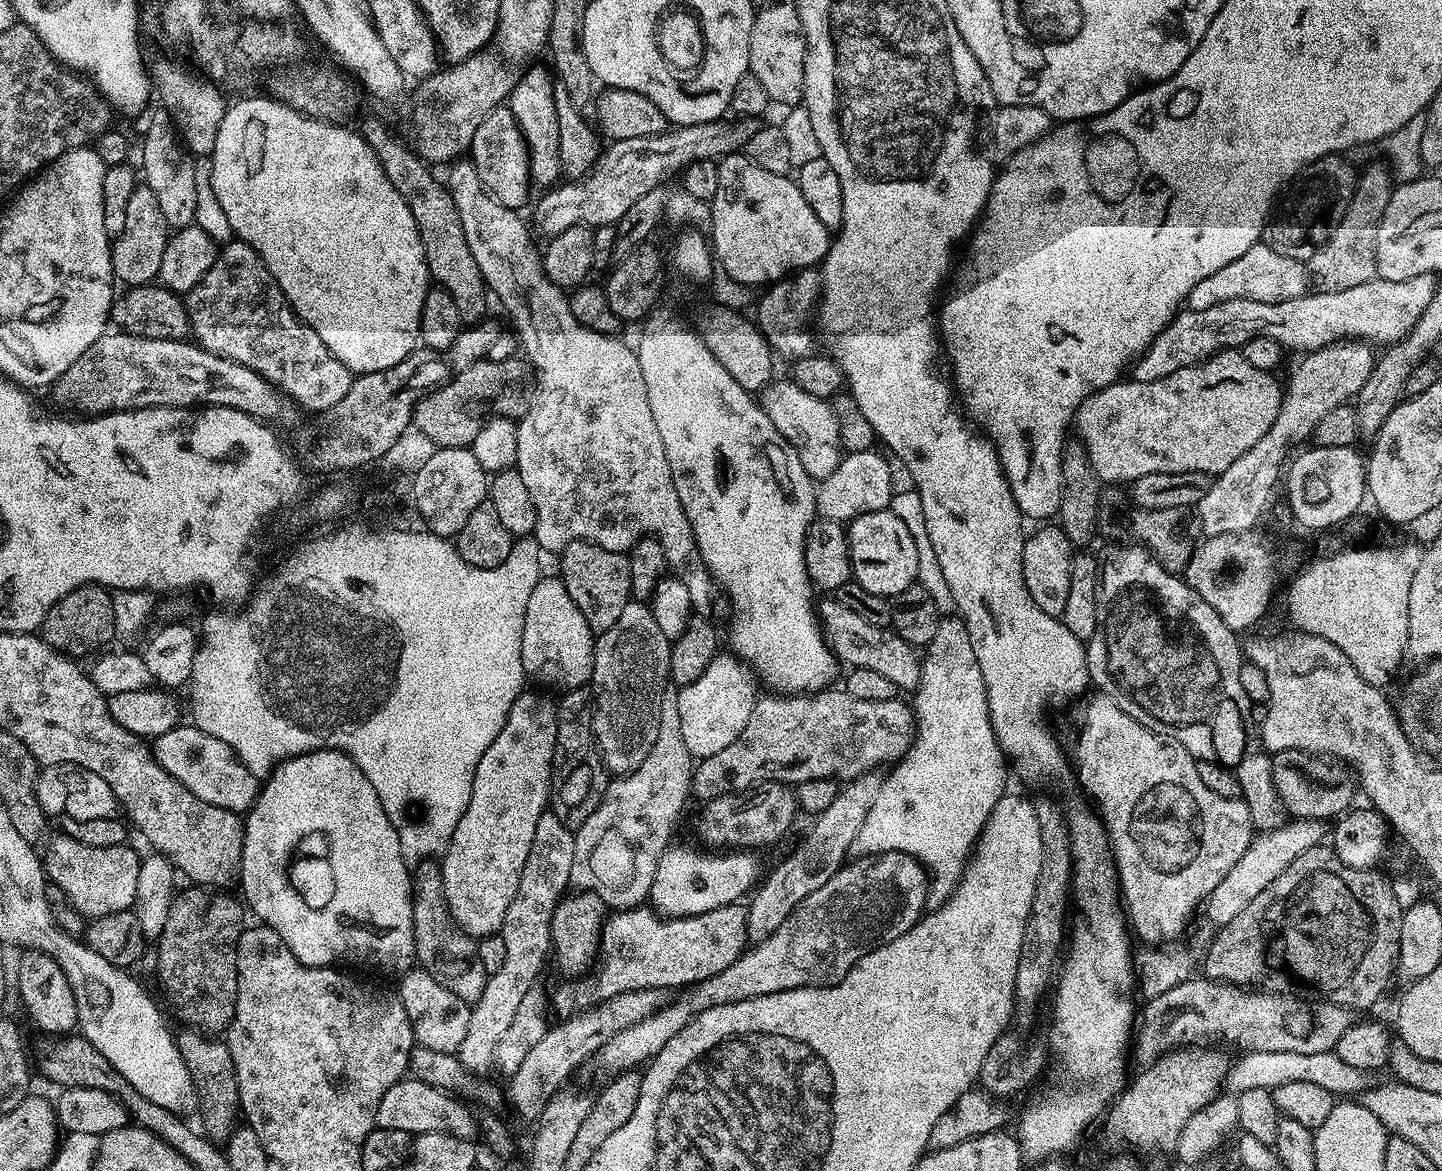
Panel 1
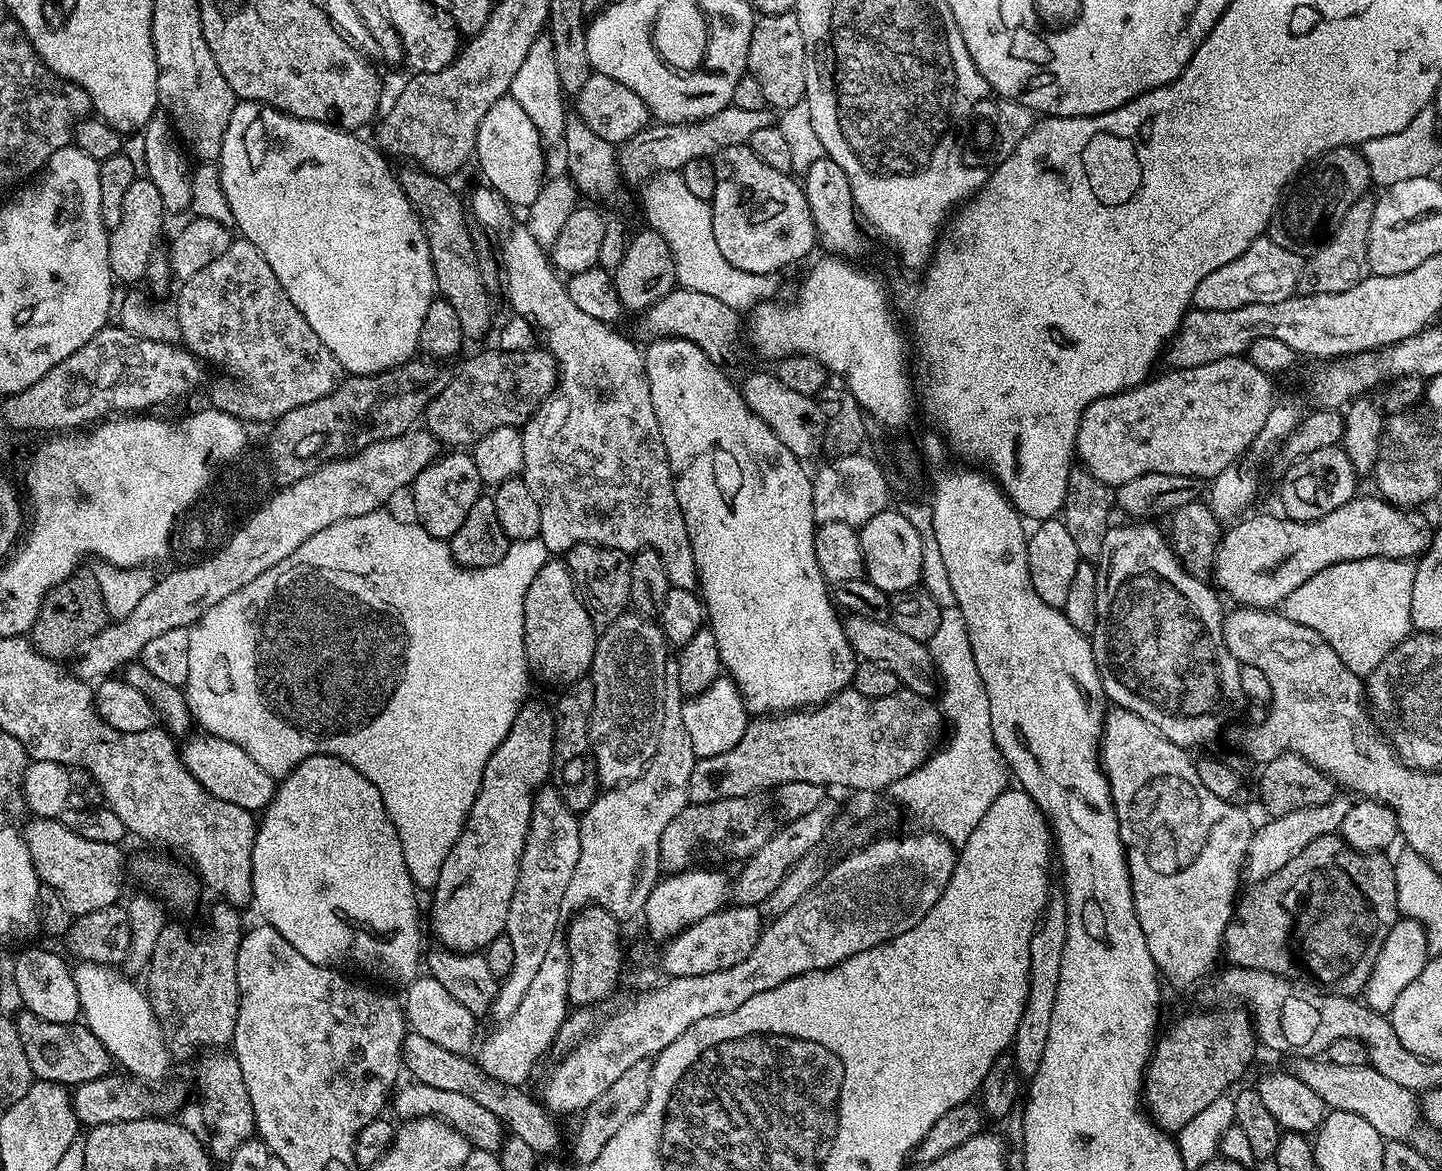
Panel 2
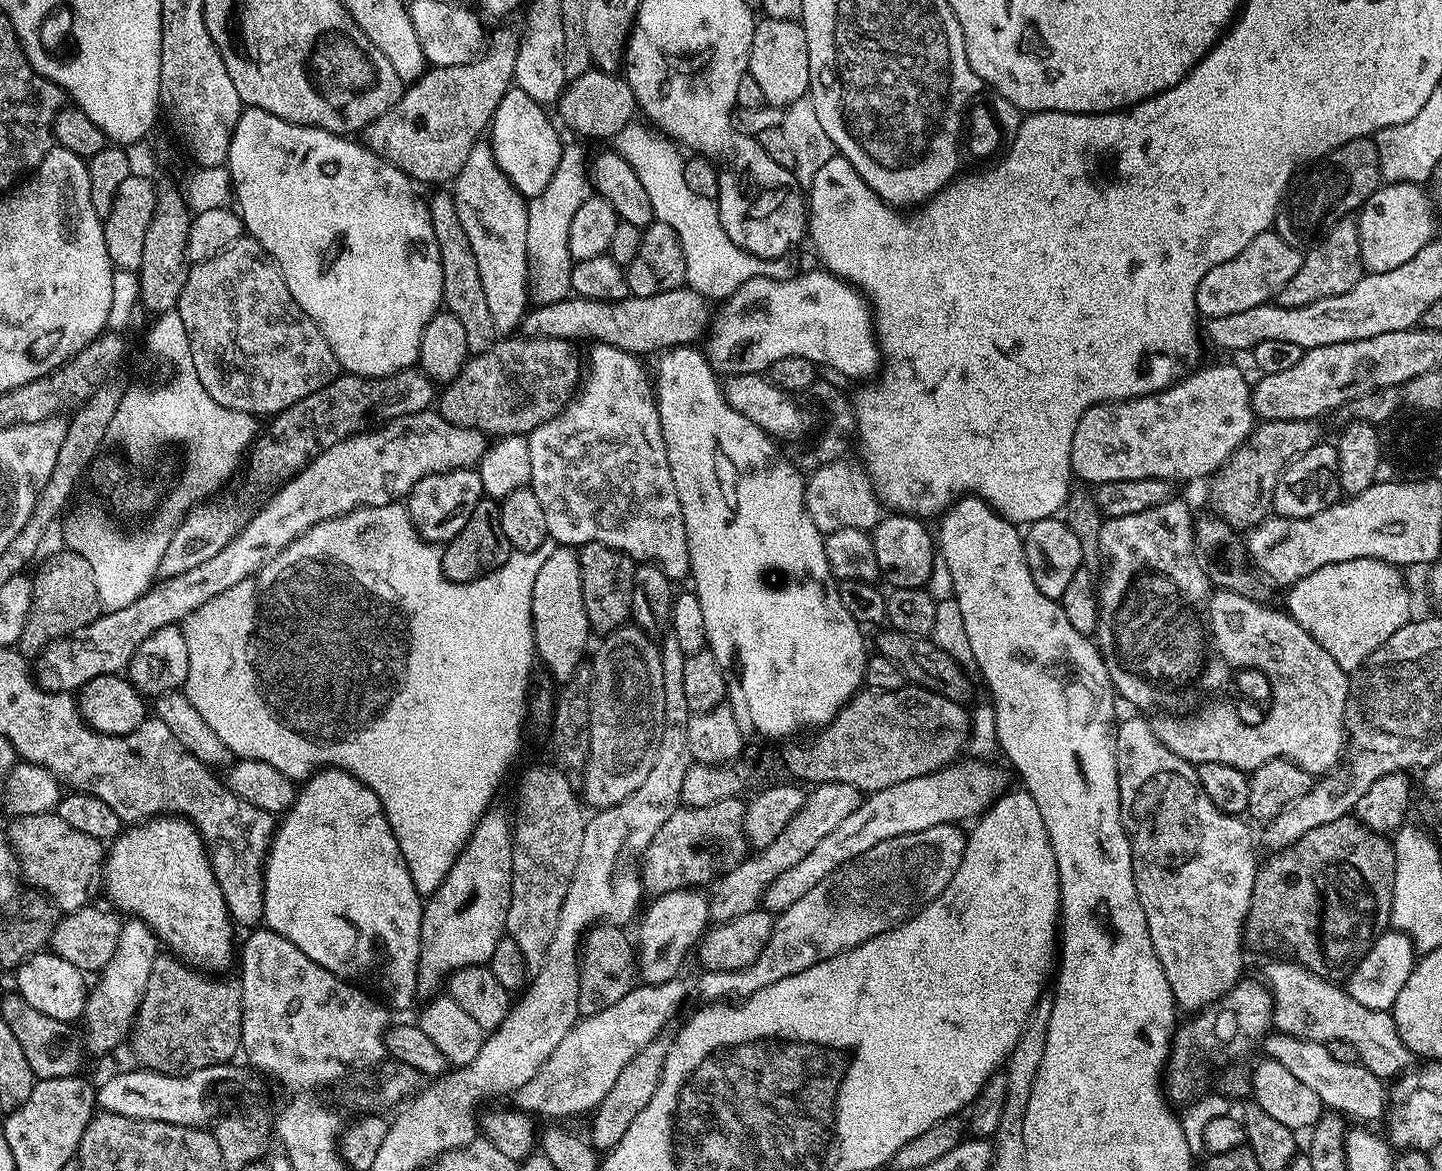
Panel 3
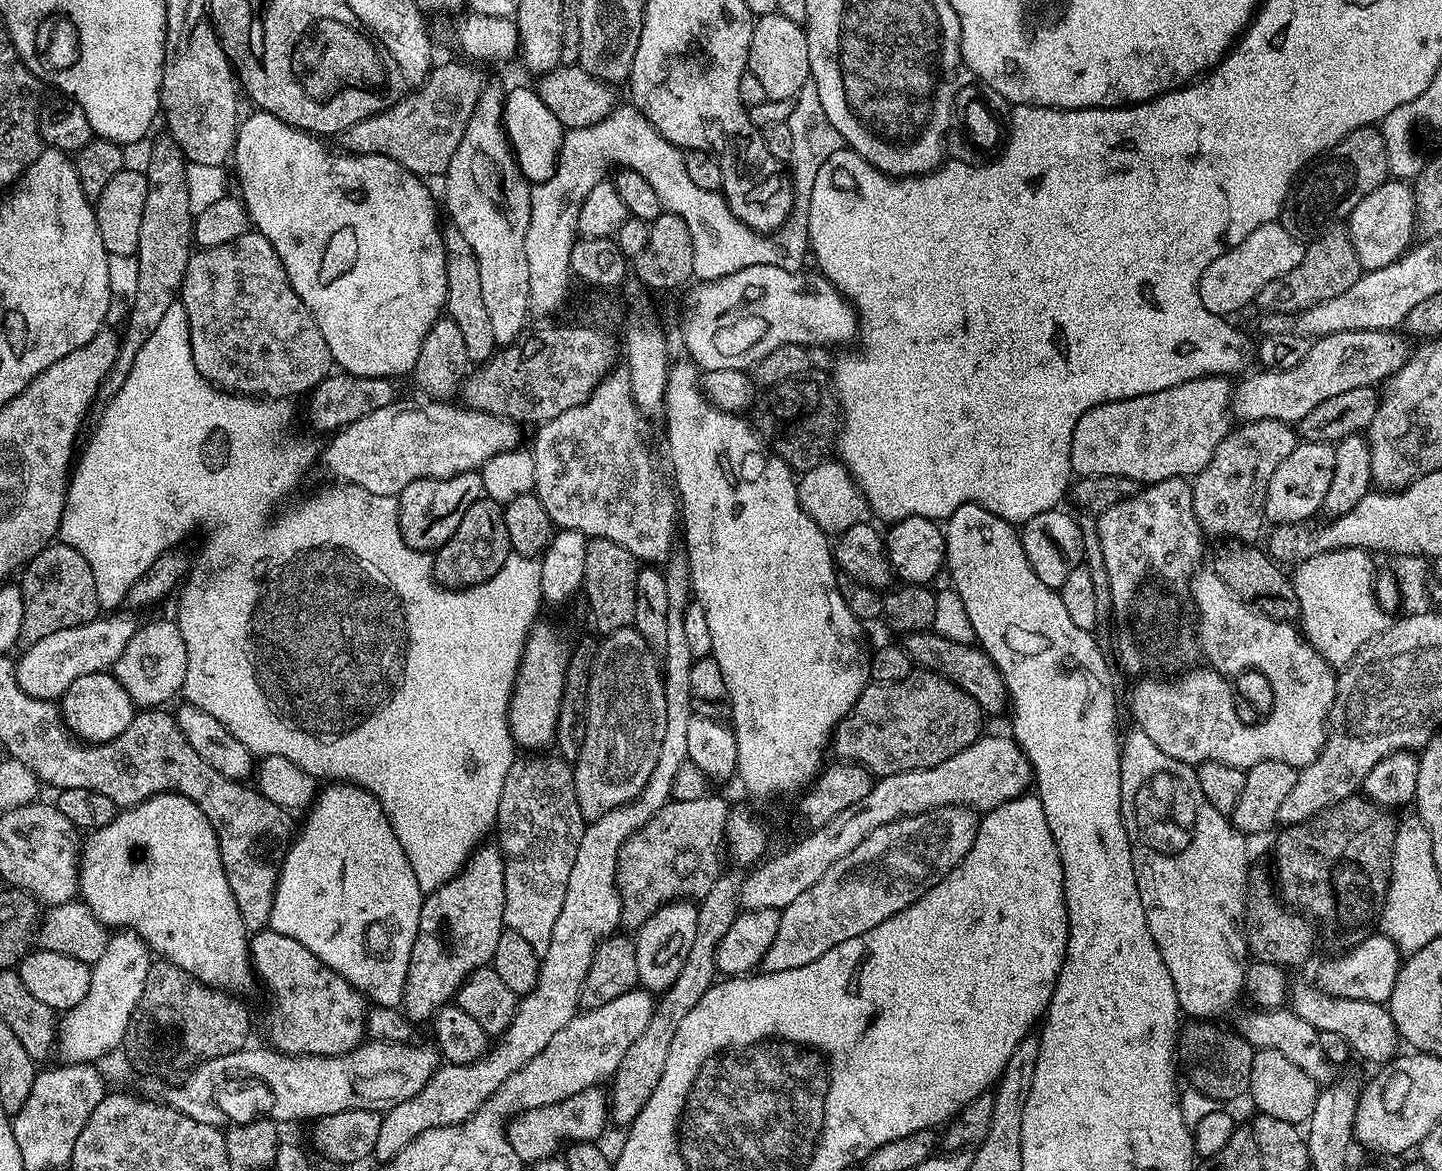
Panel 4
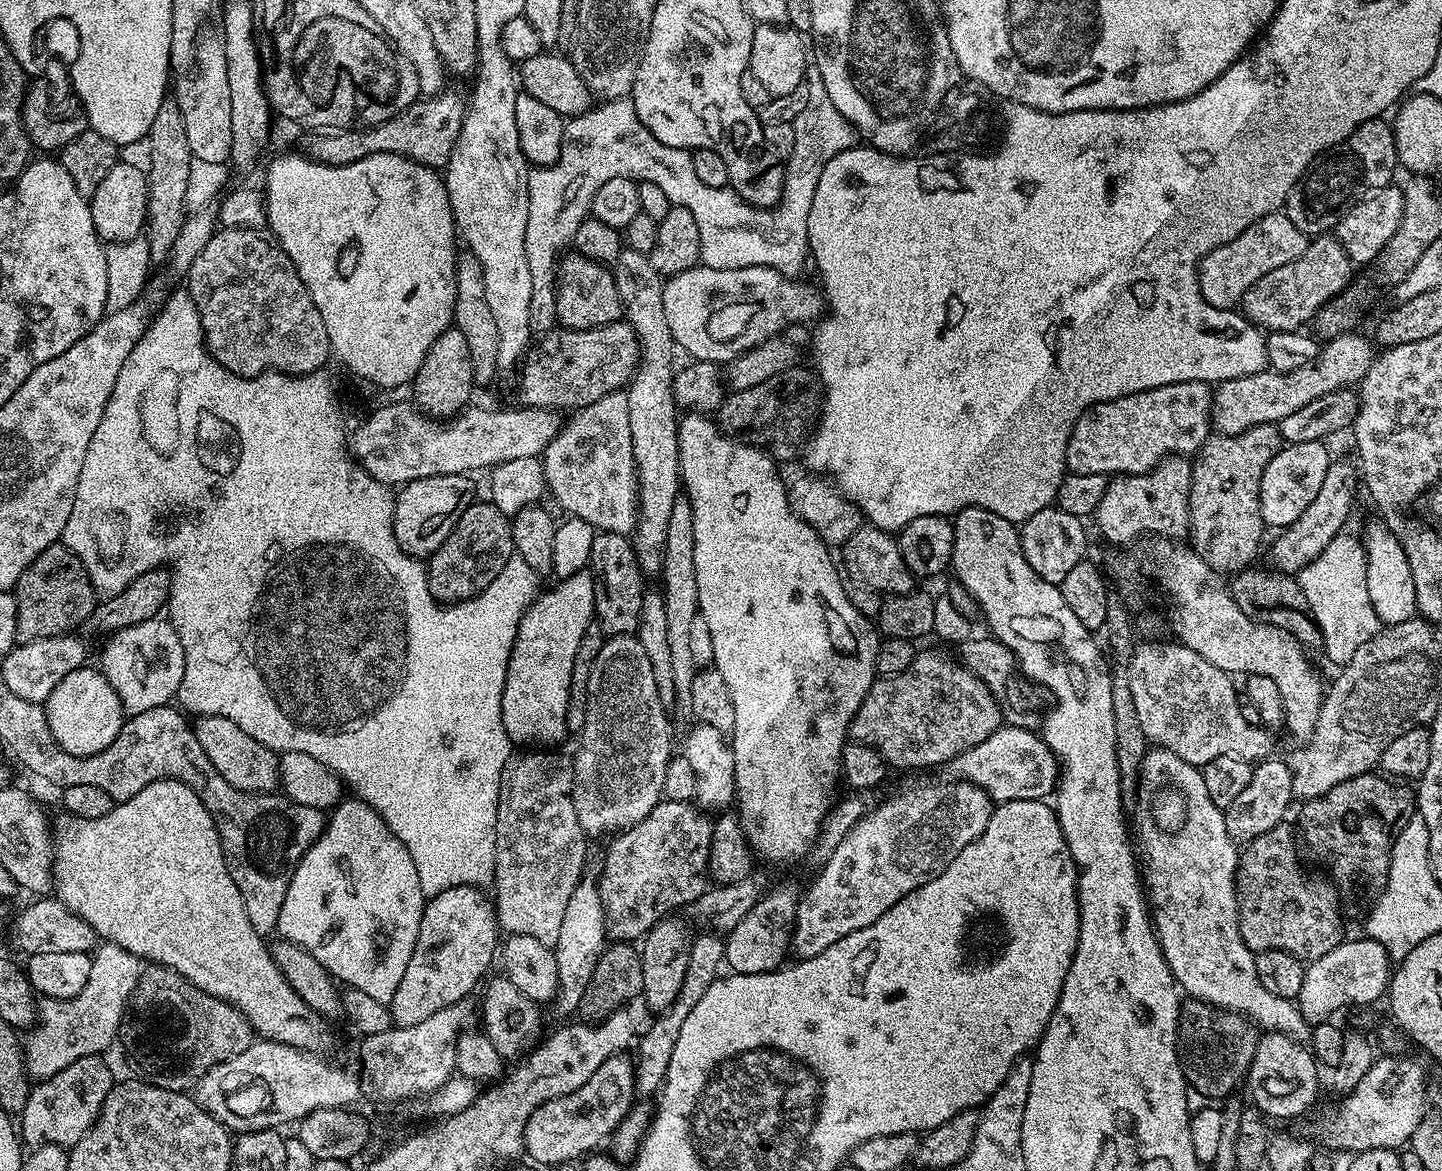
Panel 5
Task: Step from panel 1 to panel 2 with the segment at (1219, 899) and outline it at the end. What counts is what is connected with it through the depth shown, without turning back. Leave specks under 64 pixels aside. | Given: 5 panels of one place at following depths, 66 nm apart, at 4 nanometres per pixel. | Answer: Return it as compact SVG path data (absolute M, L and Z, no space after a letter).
M1337 794L1330 802L1313 808L1300 808L1296 812L1269 819L1267 821L1269 824L1264 824L1261 828L1259 825L1250 838L1250 846L1242 869L1243 879L1249 885L1258 884L1261 880L1270 878L1270 874L1278 874L1278 870L1282 870L1282 866L1286 866L1286 862L1290 862L1290 858L1297 856L1303 848L1310 846L1314 838L1339 833L1342 818L1346 818L1346 814L1353 806L1353 801L1347 795L1344 795L1345 797L1343 795Z

